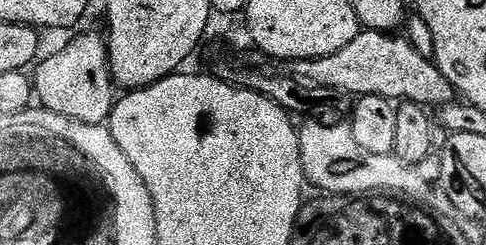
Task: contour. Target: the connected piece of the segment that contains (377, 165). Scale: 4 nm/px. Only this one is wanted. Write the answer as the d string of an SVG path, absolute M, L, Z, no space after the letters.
M307 119L304 125L298 126L299 150L303 164L303 176L308 186L316 185L319 191L328 194L331 189L337 191L357 191L365 187L384 190L397 190L404 198L426 205L430 212L450 216L454 212L452 199L444 185L441 175L442 158L431 154L418 165L407 165L392 153L369 155L357 147L356 136L350 124L328 123L318 119Z

